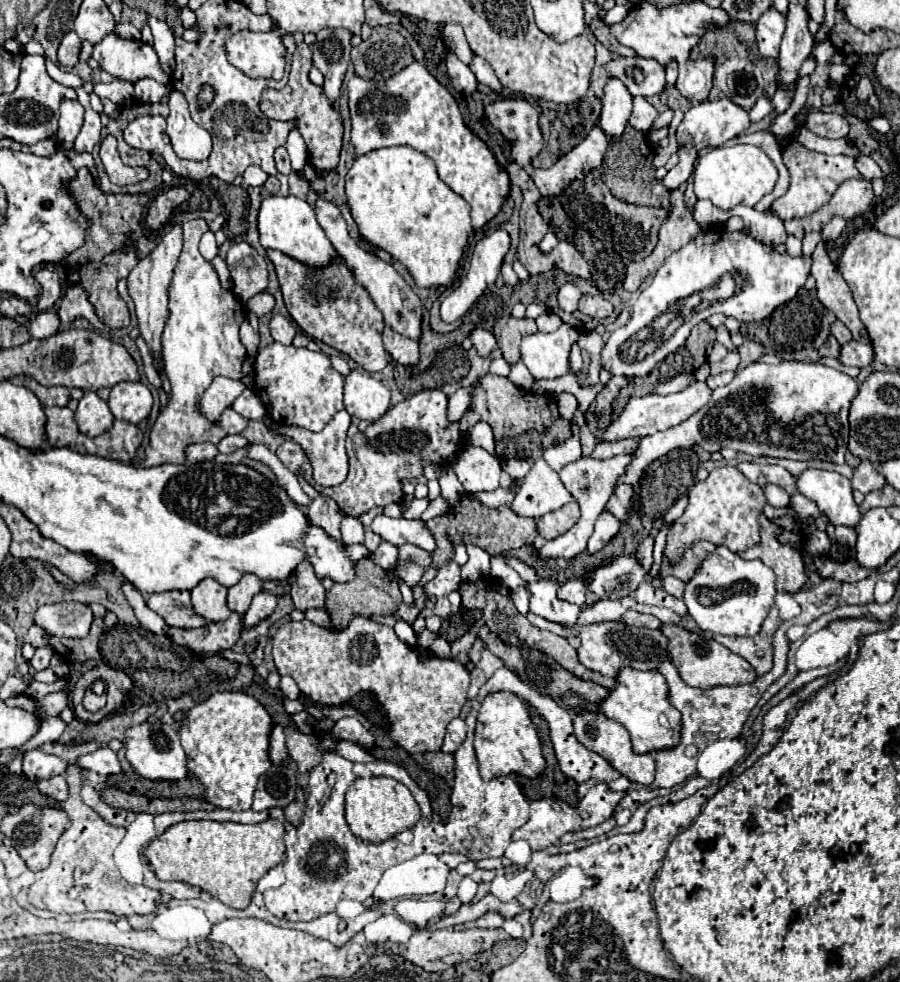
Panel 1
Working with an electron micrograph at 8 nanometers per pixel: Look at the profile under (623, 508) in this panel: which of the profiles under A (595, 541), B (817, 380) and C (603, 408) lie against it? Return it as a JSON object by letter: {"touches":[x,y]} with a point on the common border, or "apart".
{"A":{"touches":[613,514]},"B":{"touches":[625,483]},"C":"apart"}

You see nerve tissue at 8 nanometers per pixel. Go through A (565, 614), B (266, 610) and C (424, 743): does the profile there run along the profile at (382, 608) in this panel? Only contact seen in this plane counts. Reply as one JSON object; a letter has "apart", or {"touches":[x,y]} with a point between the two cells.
{"A":"apart","B":"apart","C":{"touches":[352,620]}}

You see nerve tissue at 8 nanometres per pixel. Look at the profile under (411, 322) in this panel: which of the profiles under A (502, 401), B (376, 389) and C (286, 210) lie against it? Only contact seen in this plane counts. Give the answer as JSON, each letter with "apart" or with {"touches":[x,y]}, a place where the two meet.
{"A":"apart","B":"apart","C":{"touches":[325,232]}}

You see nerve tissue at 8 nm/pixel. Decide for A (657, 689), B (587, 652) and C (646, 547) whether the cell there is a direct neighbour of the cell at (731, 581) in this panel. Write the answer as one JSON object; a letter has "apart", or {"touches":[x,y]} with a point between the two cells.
{"A":"apart","B":"apart","C":"apart"}

